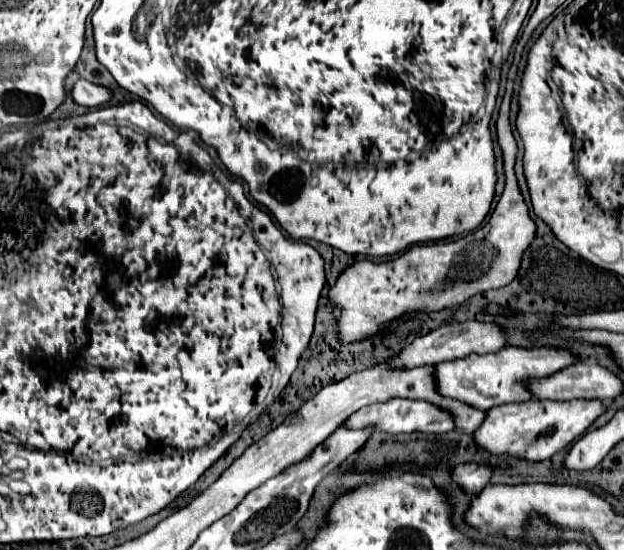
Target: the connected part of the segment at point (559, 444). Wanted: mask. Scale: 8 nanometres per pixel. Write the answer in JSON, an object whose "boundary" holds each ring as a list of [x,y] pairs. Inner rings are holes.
{"boundary":[[[526,400],[514,404],[492,406],[486,410],[484,422],[474,430],[474,442],[488,450],[490,454],[510,454],[512,458],[542,462],[566,448],[578,436],[586,432],[586,428],[604,412],[600,400],[568,400],[568,402],[552,402],[552,400]]]}

